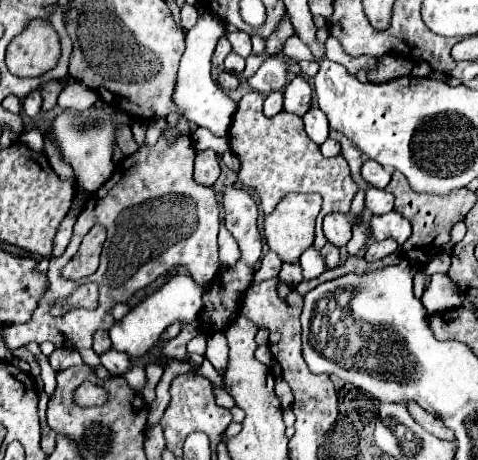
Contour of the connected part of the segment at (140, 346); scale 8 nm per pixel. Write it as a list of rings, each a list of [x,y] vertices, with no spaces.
[[[175,275],[161,289],[157,289],[153,295],[145,297],[137,307],[133,307],[121,321],[115,321],[115,325],[109,329],[109,335],[117,351],[125,351],[131,355],[131,359],[137,359],[153,347],[153,343],[161,337],[167,325],[175,321],[193,321],[201,315],[201,311],[203,289],[189,275]]]

